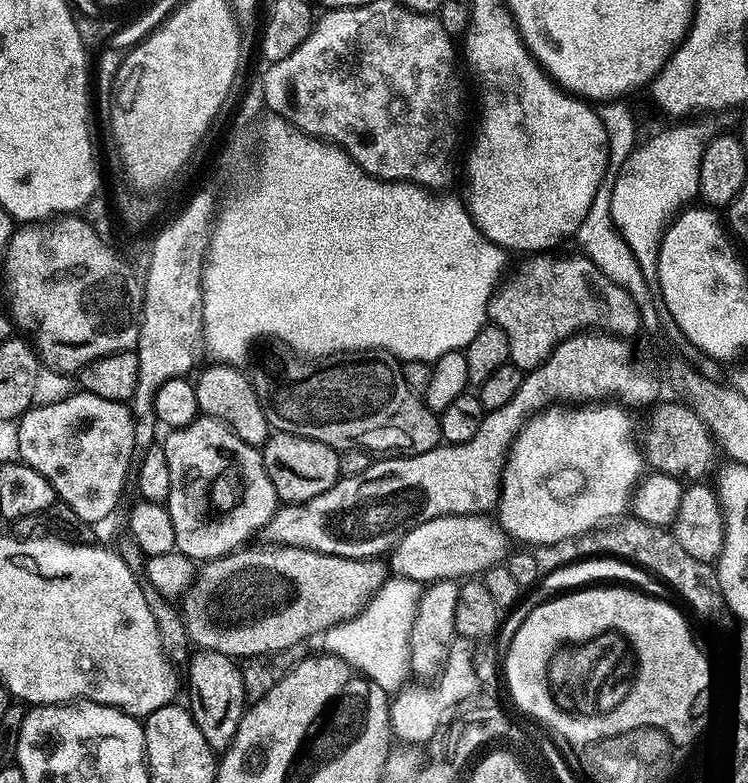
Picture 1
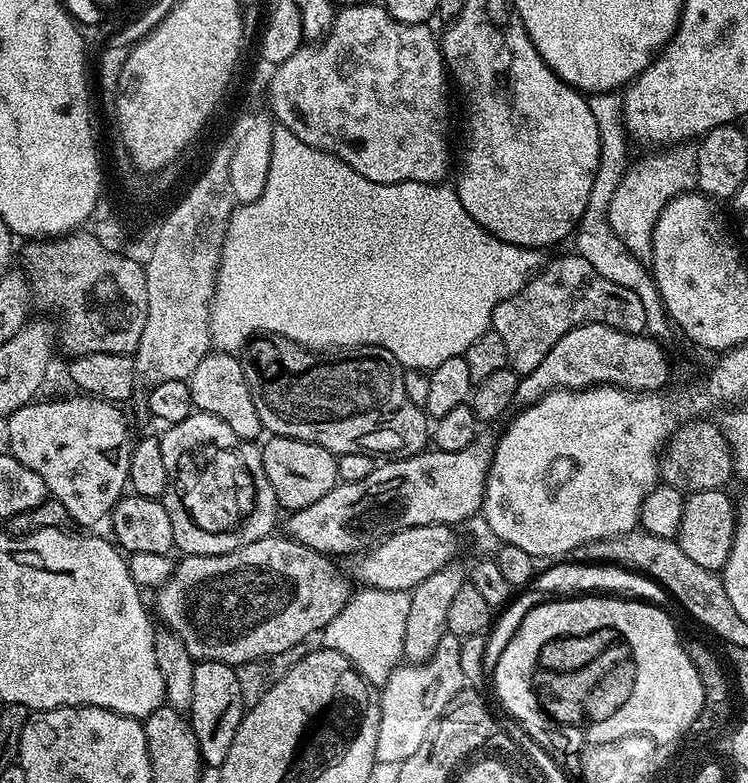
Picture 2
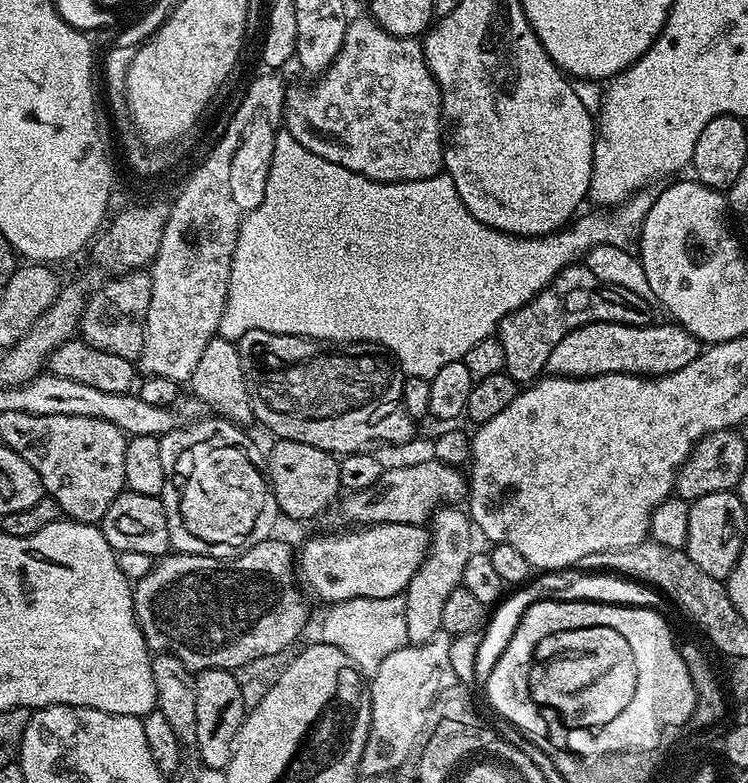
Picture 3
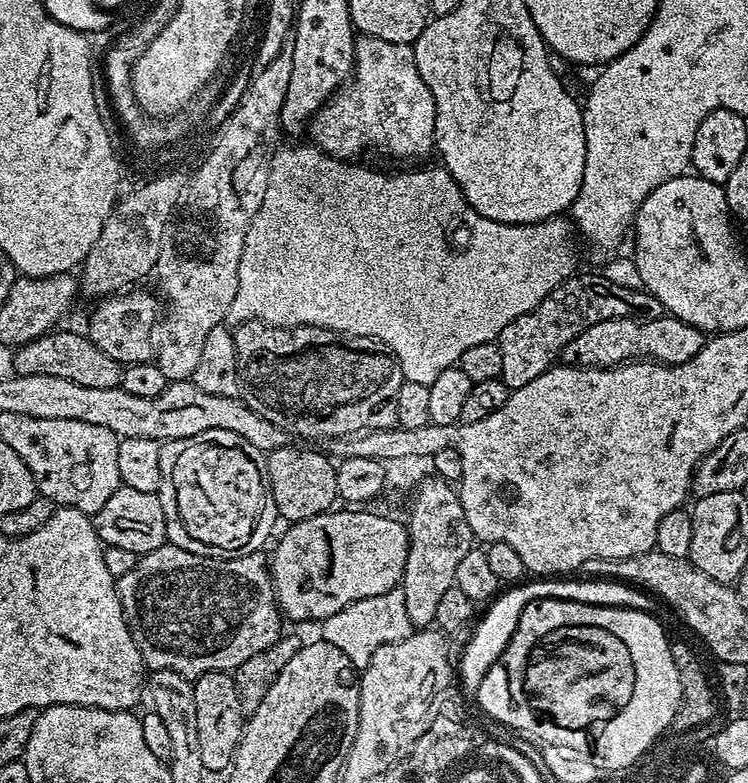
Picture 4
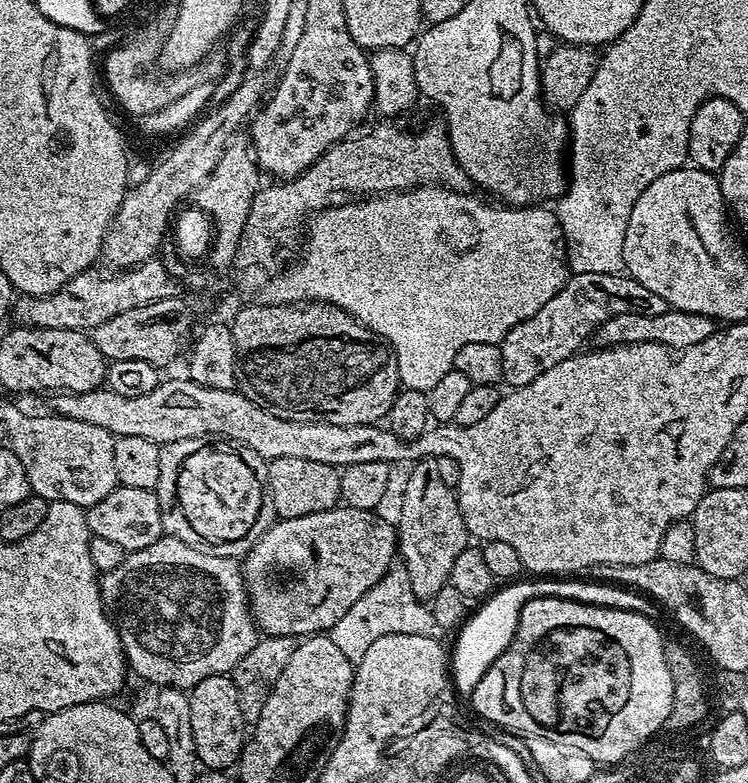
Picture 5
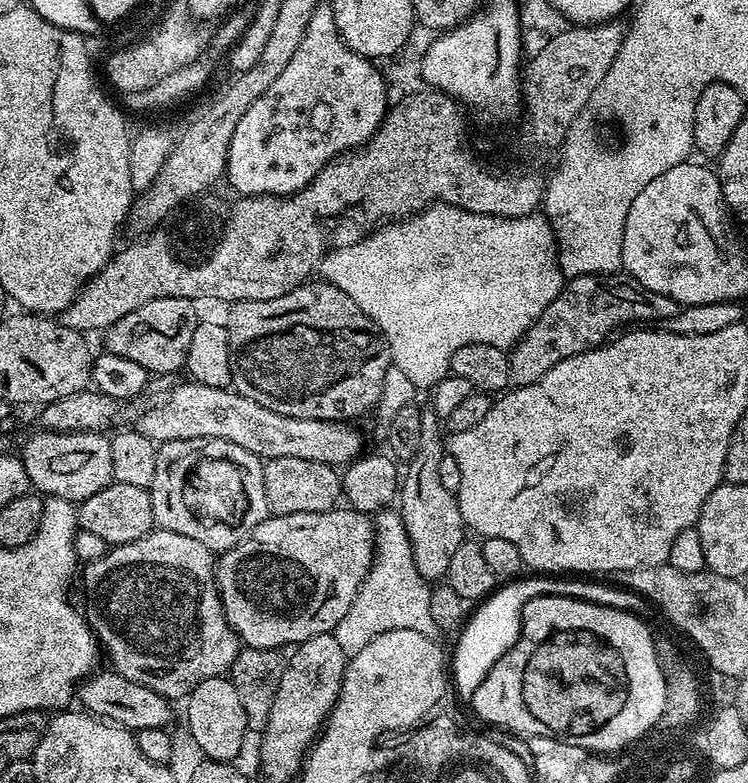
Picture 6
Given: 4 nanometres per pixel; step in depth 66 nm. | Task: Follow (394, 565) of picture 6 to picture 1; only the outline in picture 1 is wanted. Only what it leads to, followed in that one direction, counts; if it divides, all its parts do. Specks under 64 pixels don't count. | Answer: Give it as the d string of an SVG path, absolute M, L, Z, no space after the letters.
M399 574L384 581L384 584L369 598L368 604L354 618L341 624L335 624L330 630L322 634L324 640L323 651L329 656L336 656L355 668L365 680L377 684L383 692L396 694L405 687L404 679L409 679L410 669L410 630L414 626L414 618L420 601L421 585L414 580L408 580Z

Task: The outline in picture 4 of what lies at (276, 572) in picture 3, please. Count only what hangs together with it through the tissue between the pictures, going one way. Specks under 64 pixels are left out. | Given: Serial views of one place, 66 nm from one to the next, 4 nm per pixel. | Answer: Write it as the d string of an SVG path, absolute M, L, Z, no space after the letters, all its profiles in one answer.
M167 542L158 550L143 553L137 559L134 568L117 579L116 593L122 602L122 610L128 623L128 629L131 630L134 642L142 654L145 669L152 672L160 670L176 671L187 678L201 676L204 672L231 673L238 666L242 666L242 662L246 662L246 658L254 658L254 654L262 654L262 650L274 646L274 642L278 642L278 638L282 634L282 628L280 628L282 613L279 604L276 602L276 592L272 589L272 574L269 561L265 557L263 560L262 557L263 555L260 552L252 552L249 556L240 556L236 560L215 560L209 556L190 554L186 550Z

